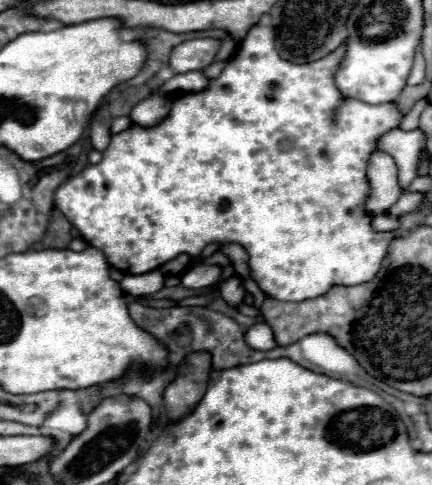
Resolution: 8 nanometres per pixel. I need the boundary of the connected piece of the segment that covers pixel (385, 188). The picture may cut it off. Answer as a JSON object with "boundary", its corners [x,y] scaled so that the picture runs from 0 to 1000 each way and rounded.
{"boundary":[[[866,311],[852,328],[847,357],[856,377],[856,402],[847,414],[847,431],[861,443],[894,439],[894,431],[903,431],[931,398],[926,381],[912,381],[912,348],[912,328],[889,311]]]}

